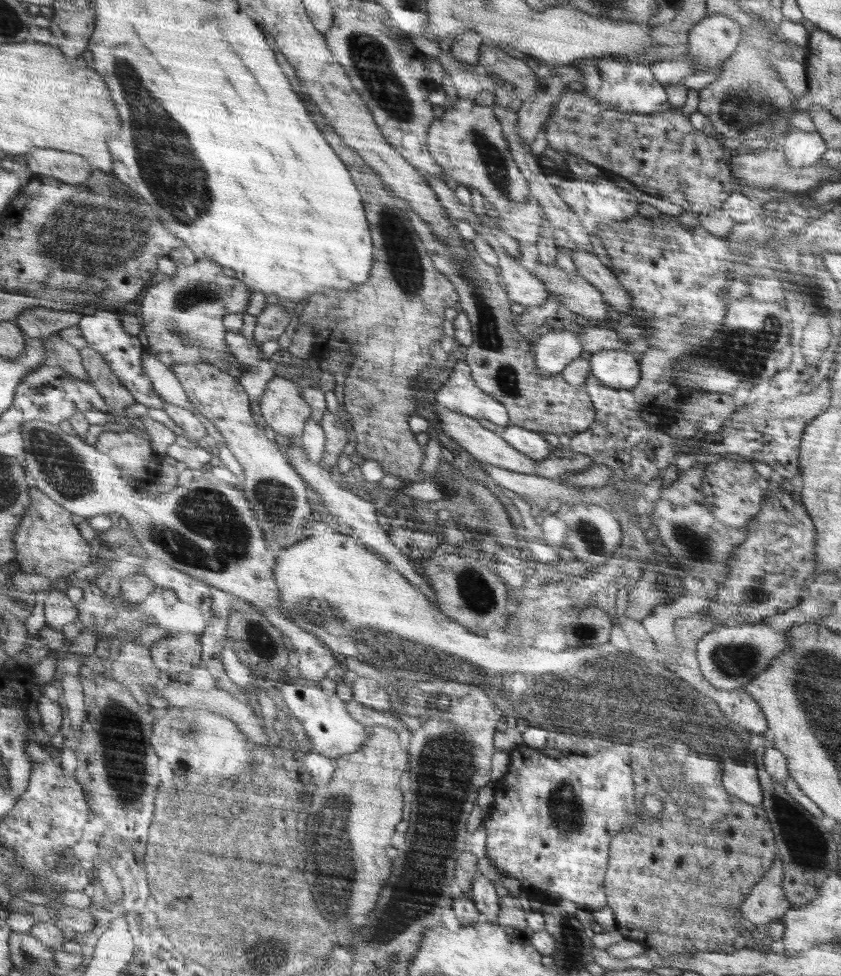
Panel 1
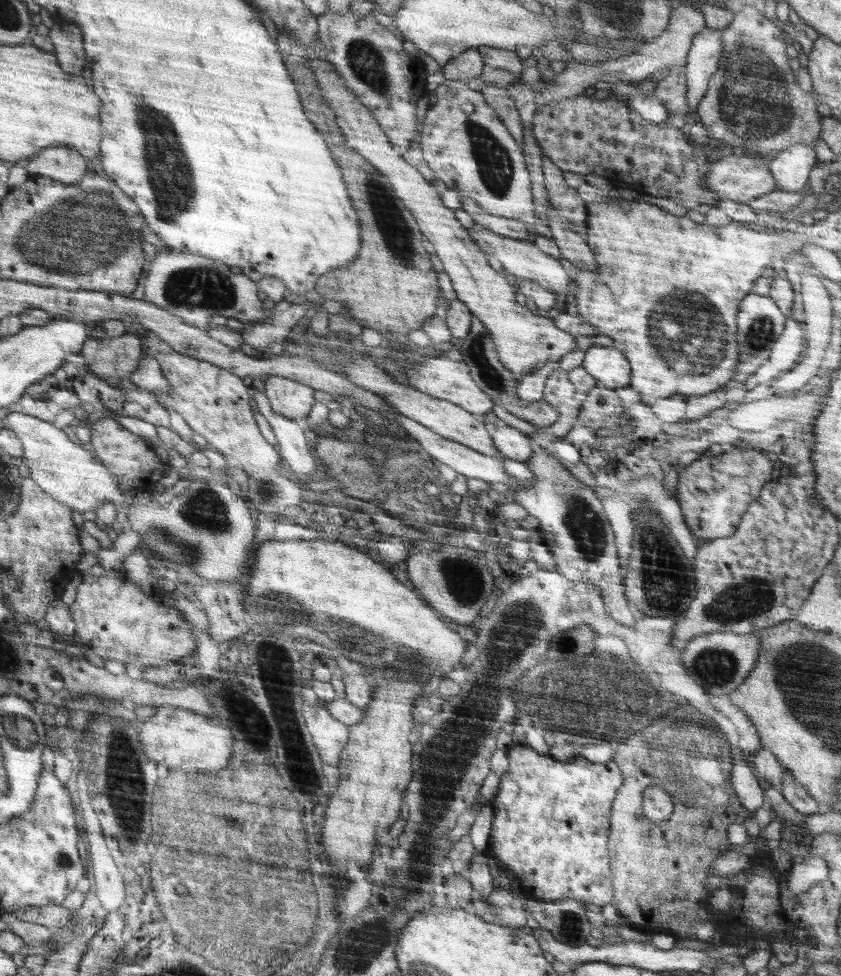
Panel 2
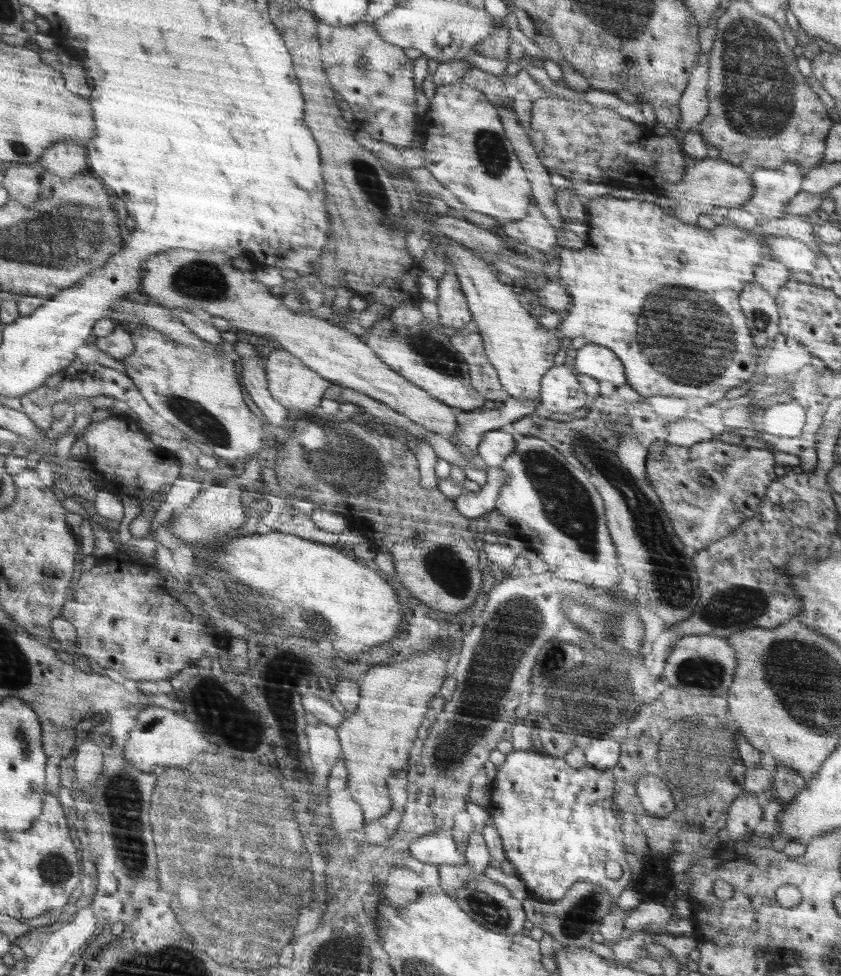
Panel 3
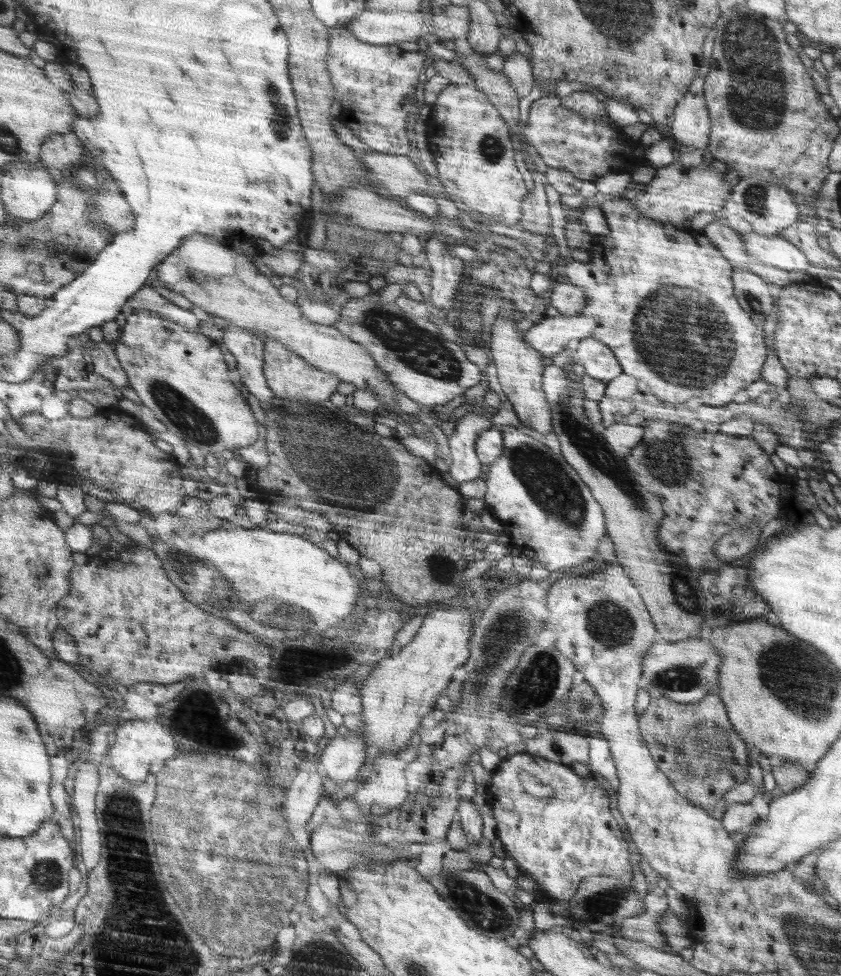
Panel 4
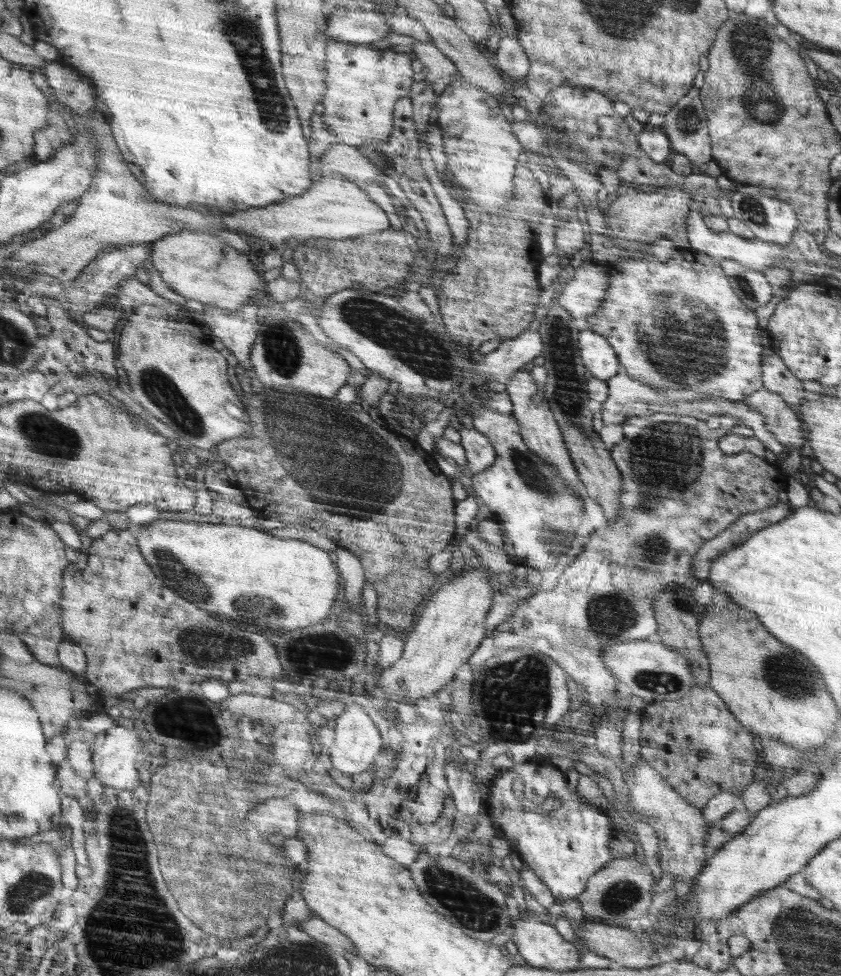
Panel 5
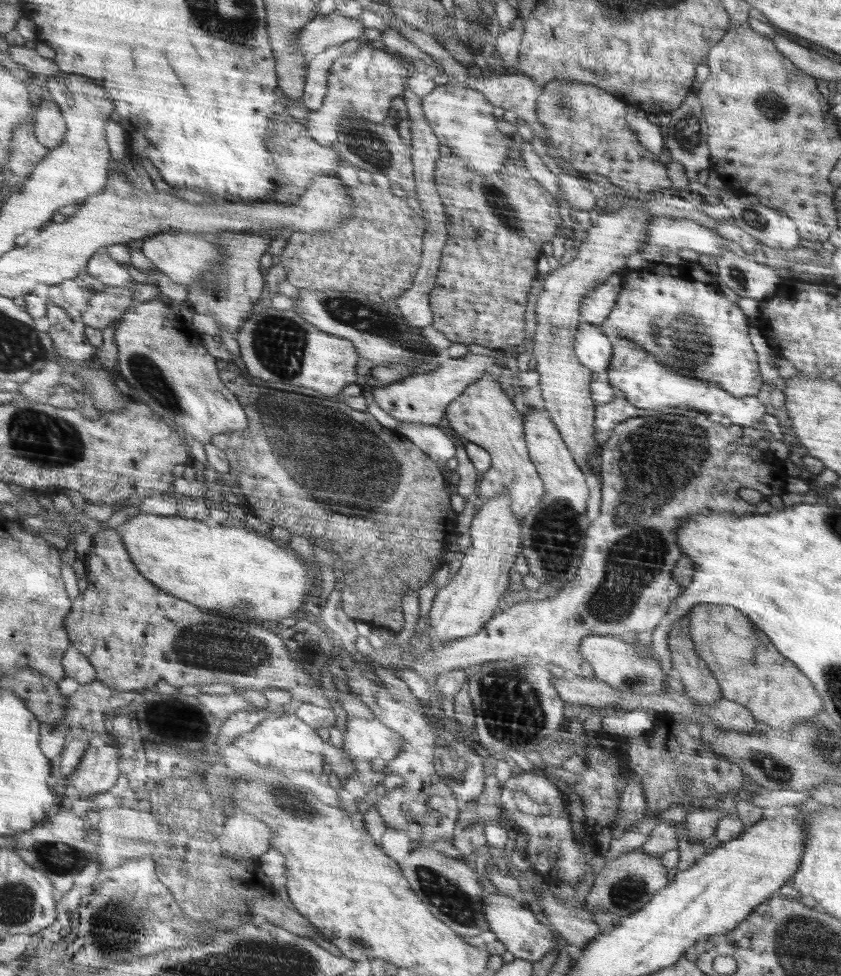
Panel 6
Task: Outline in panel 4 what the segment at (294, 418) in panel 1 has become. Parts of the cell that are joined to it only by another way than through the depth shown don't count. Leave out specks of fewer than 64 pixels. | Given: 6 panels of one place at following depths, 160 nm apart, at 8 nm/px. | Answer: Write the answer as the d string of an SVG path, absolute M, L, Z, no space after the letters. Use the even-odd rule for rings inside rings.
M266 339L265 354L266 366L264 372L266 378L269 379L270 390L274 390L280 398L284 399L286 396L290 396L290 398L296 398L296 400L310 400L320 404L329 400L342 381L334 374L326 374L326 372L318 370L317 367L302 359L300 355L291 351L285 343L277 340Z

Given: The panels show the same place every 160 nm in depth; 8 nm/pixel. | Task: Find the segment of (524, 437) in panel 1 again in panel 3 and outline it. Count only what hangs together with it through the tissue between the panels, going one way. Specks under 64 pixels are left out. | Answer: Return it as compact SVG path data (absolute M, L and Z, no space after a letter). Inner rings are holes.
M501 429L487 432L480 441L477 454L483 457L488 467L498 467L514 450L515 439Z

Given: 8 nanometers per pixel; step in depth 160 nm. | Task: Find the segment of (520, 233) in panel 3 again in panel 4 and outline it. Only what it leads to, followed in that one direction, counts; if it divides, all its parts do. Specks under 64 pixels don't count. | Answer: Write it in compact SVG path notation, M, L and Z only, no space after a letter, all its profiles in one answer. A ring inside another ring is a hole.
M536 170L533 172L534 190L525 198L522 205L524 217L518 223L525 230L535 235L541 235L549 242L553 240L552 219L548 211L547 186L544 184L545 176Z

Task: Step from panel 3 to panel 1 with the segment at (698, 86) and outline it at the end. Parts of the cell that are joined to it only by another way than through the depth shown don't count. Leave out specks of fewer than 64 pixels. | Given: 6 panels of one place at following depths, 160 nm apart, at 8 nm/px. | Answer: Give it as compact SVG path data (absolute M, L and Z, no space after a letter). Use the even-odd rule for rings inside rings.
M711 14L698 22L689 32L689 56L693 58L694 73L721 70L723 62L734 52L738 41L742 38L742 26L734 23L725 14Z

